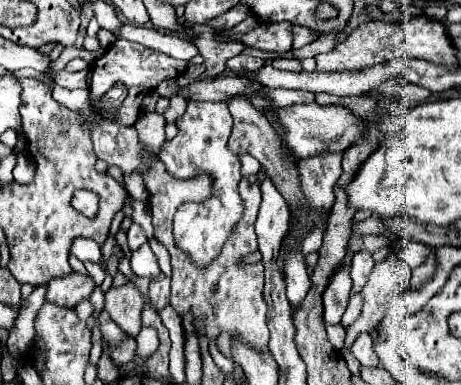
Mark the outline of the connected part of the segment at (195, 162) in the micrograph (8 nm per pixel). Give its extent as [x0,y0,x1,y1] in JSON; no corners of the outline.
[158,100,244,268]

